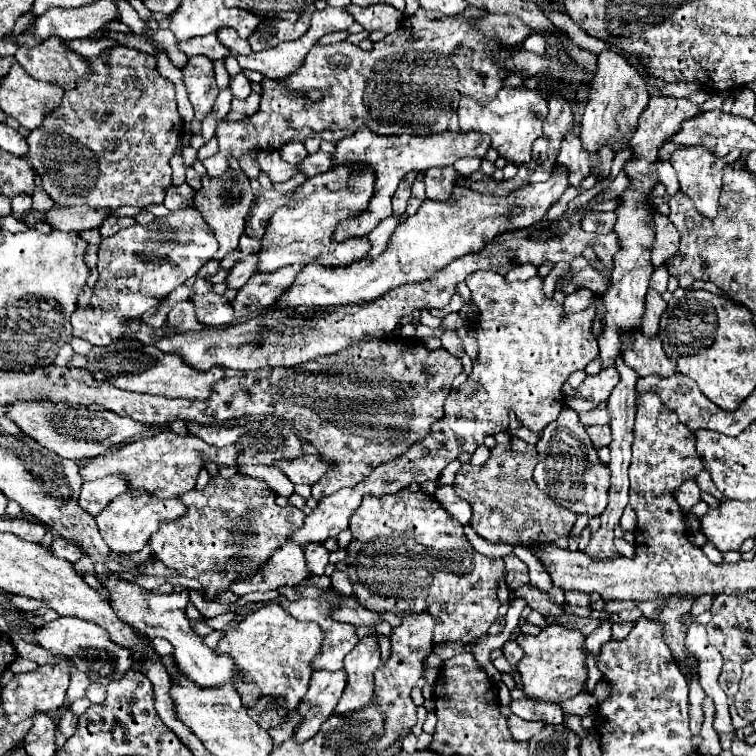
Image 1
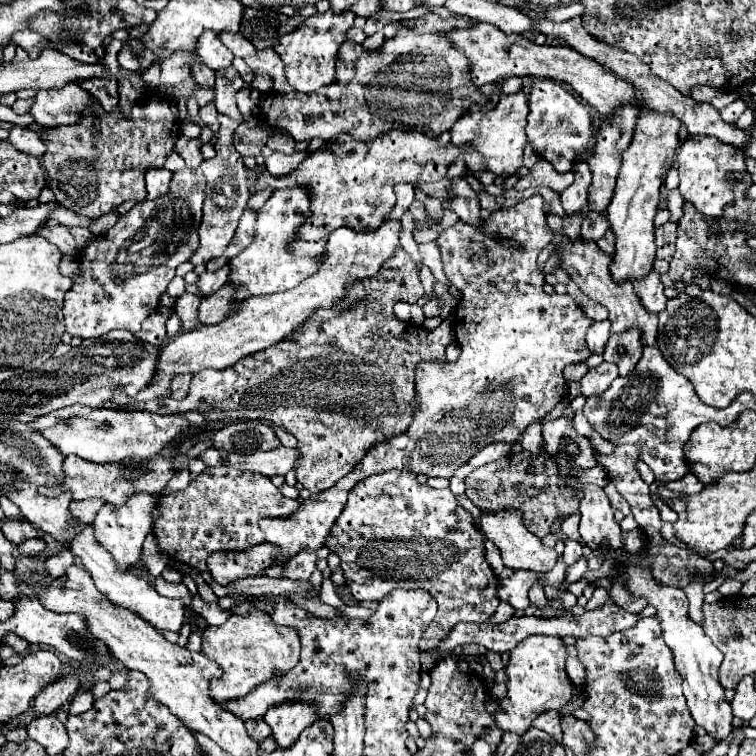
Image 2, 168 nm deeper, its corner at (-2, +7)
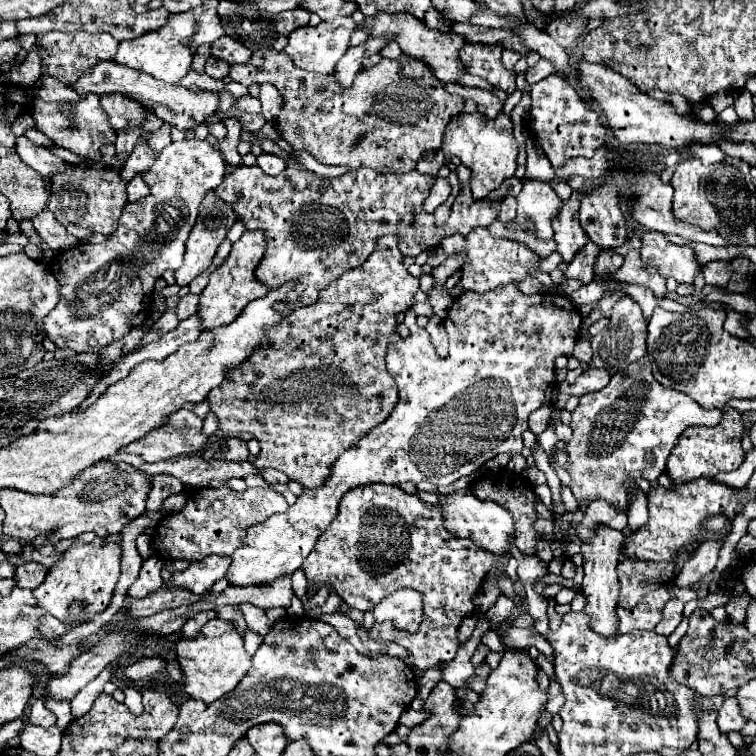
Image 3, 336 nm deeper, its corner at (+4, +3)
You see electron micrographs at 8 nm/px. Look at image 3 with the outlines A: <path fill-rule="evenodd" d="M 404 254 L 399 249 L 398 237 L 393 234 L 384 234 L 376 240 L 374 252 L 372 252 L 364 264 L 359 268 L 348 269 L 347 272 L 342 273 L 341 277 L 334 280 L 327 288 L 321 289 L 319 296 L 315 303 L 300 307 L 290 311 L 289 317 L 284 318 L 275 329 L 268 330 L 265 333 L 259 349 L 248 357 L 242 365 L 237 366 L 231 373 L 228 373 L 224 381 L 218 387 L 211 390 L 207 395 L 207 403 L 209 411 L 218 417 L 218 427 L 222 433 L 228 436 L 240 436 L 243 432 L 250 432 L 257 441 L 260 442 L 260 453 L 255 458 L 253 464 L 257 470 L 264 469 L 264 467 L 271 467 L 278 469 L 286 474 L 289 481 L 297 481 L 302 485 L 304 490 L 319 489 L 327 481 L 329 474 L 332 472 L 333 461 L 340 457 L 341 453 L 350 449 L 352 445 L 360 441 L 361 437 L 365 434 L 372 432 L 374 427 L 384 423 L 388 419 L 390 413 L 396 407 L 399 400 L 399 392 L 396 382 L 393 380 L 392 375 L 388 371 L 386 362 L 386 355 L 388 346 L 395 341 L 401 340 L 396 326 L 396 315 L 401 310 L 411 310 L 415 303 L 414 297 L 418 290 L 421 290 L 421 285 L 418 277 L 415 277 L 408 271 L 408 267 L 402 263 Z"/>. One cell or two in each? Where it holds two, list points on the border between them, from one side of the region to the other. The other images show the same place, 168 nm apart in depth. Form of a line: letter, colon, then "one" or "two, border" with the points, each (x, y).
A: one

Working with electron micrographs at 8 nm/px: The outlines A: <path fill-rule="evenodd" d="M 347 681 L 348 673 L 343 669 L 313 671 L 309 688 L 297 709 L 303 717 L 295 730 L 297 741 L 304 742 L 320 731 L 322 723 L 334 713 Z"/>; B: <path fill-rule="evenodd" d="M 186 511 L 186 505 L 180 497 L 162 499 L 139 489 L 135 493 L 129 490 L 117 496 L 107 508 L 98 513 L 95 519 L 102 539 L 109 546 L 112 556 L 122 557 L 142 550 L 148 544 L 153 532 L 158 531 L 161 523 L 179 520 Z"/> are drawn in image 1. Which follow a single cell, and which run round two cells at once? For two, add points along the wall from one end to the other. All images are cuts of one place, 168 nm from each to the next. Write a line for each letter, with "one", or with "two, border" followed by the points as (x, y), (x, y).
A: one
B: one

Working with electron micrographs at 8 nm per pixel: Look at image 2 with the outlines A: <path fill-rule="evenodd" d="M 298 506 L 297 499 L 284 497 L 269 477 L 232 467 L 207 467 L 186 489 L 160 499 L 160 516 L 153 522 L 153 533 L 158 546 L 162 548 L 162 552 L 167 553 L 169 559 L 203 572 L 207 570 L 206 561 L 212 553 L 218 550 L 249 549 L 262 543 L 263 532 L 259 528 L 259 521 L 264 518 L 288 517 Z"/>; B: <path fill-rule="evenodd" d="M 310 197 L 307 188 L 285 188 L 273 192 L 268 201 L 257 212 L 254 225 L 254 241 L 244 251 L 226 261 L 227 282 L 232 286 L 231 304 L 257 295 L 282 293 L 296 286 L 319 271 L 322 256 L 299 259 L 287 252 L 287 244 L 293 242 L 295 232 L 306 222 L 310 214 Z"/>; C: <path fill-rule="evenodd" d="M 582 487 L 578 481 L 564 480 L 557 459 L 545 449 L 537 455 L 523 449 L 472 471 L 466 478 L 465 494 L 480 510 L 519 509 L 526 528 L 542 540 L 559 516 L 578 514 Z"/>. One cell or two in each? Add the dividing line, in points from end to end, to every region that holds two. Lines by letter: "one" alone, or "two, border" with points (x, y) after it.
A: one
B: one
C: one

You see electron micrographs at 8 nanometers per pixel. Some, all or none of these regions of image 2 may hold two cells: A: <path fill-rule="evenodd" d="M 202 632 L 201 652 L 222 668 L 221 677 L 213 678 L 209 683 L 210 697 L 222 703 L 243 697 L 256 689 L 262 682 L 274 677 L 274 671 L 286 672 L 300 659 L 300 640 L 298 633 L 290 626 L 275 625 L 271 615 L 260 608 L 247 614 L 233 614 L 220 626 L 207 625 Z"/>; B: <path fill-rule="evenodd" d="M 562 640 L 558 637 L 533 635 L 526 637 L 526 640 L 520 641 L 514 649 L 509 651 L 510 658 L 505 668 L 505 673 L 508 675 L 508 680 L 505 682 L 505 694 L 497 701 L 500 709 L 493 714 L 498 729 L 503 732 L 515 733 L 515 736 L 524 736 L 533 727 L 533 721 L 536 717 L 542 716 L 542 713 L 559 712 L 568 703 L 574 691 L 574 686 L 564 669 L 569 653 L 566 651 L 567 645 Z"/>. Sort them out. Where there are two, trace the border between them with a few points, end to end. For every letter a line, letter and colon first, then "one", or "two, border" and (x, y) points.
A: one
B: one

